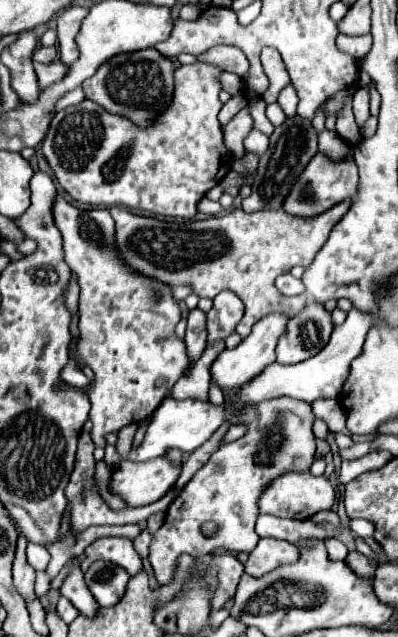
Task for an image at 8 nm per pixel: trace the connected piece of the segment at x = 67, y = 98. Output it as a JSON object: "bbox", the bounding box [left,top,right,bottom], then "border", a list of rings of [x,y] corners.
{"bbox":[55,88,85,113],"border":[[[77,88],[69,93],[66,93],[55,105],[56,113],[65,109],[68,105],[76,105],[85,99],[85,94],[82,88]]]}

